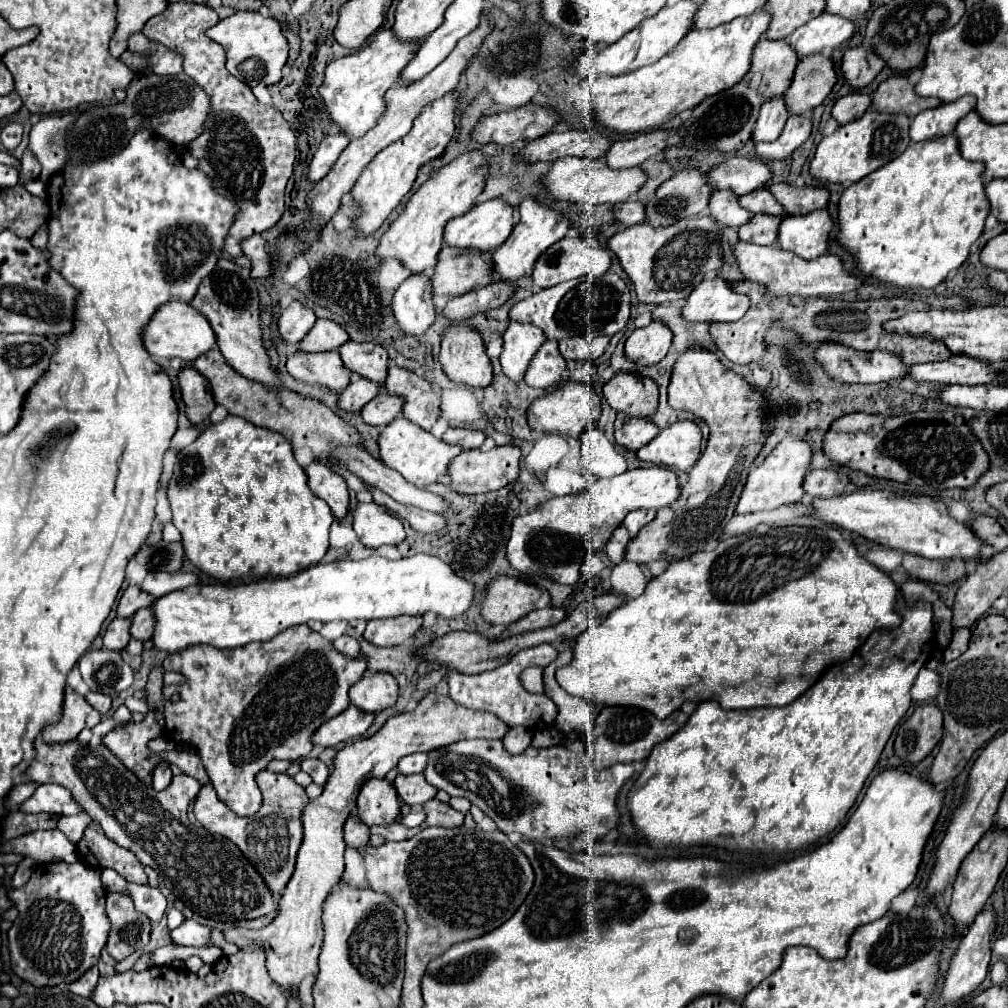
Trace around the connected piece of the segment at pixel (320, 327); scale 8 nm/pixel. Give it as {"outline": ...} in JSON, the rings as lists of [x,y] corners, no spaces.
{"outline":[[[319,319],[297,347],[307,353],[319,353],[319,351],[339,349],[347,341],[349,341],[349,335],[339,323],[331,319]]]}

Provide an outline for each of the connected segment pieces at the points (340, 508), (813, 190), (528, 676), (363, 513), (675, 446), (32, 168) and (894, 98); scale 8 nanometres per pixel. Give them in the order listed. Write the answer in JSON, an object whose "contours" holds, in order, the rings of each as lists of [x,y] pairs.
{"contours":[[[[313,461],[309,467],[305,467],[305,473],[309,477],[311,491],[331,507],[337,519],[343,519],[349,507],[349,491],[345,479],[331,467],[321,465],[321,461]]],[[[773,183],[769,191],[791,215],[807,215],[815,209],[827,207],[829,203],[829,189],[825,187],[795,187],[789,183]]],[[[530,667],[524,670],[520,676],[523,687],[532,694],[544,693],[543,668]]],[[[357,503],[353,511],[353,529],[359,541],[369,549],[397,545],[405,539],[403,523],[377,503]]],[[[691,419],[675,421],[637,451],[637,457],[677,471],[689,471],[699,459],[701,429]]],[[[27,148],[21,159],[20,183],[37,179],[41,172],[41,165],[33,156],[32,152]]],[[[893,75],[885,79],[879,89],[873,93],[873,105],[877,111],[885,113],[905,113],[909,117],[915,117],[917,113],[939,107],[941,101],[935,101],[935,97],[915,97],[915,87],[907,81],[905,75]]]]}

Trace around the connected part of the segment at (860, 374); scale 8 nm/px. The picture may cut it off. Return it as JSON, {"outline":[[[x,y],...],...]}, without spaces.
{"outline":[[[821,343],[817,349],[817,359],[825,367],[825,371],[843,383],[881,383],[881,381],[893,381],[893,379],[905,379],[907,377],[907,365],[903,363],[901,353],[887,353],[887,351],[855,351],[851,347],[839,345],[839,343]]]}

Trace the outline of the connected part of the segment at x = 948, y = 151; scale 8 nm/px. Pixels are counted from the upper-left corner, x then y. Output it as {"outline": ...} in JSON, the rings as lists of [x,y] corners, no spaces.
{"outline":[[[949,133],[923,143],[911,143],[903,155],[847,187],[839,201],[839,243],[853,255],[855,267],[863,275],[897,287],[933,289],[965,263],[971,245],[983,233],[987,215],[989,201],[985,195],[983,165],[959,157],[959,141]]]}

